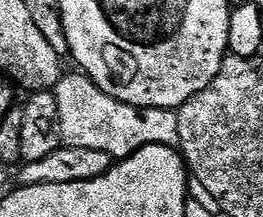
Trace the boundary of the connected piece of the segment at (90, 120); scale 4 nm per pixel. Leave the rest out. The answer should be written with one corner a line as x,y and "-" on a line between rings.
83,73
76,75
61,74
54,89
58,101
58,121
63,146
78,149
102,149
110,153
113,160
128,158
139,147
154,145
157,149
175,148
180,142
178,137
178,117
175,110
154,109
126,105
98,89
94,81

